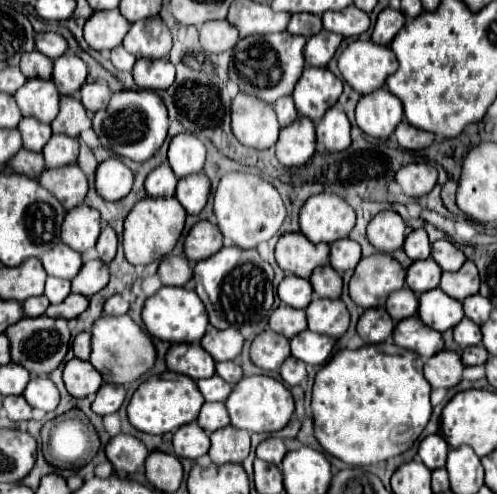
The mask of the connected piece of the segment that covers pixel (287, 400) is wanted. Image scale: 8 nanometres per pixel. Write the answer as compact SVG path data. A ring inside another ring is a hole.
M252 375L240 379L238 385L234 385L230 397L226 399L226 409L234 427L246 429L250 433L276 433L290 421L294 413L294 399L284 383L268 375Z

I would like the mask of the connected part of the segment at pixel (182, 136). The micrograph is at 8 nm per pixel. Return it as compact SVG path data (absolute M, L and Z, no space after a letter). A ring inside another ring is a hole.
M178 133L170 141L168 161L176 177L186 177L192 173L200 173L204 167L206 147L192 133Z

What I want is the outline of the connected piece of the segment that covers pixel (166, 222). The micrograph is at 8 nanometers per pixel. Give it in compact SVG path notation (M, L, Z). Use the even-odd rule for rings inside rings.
M146 197L124 221L124 255L132 265L148 265L166 257L184 231L186 211L176 197Z

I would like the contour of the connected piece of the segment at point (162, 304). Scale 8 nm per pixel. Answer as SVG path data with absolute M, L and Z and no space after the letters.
M162 287L158 293L148 297L142 309L142 321L152 337L170 343L198 343L208 327L204 303L196 295L196 291L188 291L184 287Z

